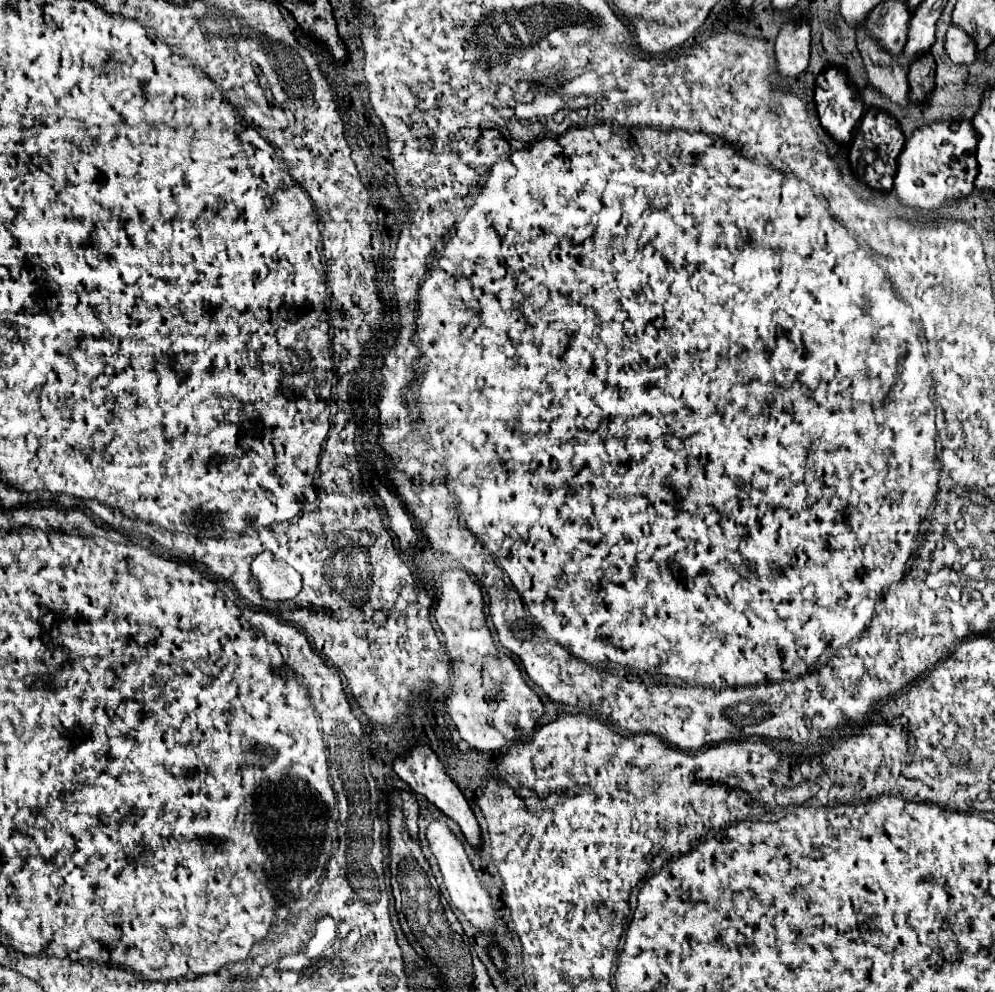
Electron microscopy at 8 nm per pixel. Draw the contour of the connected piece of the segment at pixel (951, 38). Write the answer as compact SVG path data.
M953 24L949 26L945 36L945 50L955 64L969 64L971 60L975 60L975 54L977 54L975 40L971 40L967 32L963 32Z

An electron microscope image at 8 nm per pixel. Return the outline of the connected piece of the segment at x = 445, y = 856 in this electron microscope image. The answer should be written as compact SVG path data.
M431 822L427 826L427 842L429 842L429 848L433 852L433 856L437 858L439 862L439 868L441 868L441 874L443 874L443 880L445 880L445 888L451 896L451 902L455 908L459 908L465 918L481 932L489 932L491 926L493 926L493 920L495 920L495 910L491 906L491 898L487 894L487 890L481 886L479 878L477 878L477 872L473 870L467 854L465 854L465 848L461 844L461 840L449 830L449 826L445 822Z

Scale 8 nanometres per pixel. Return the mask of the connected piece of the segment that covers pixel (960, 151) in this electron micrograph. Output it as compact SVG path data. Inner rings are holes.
M937 120L913 130L911 138L905 142L905 148L897 156L897 174L895 174L895 192L905 206L921 208L921 210L935 210L951 200L963 200L973 192L973 180L977 176L977 148L979 134L975 132L971 120Z

